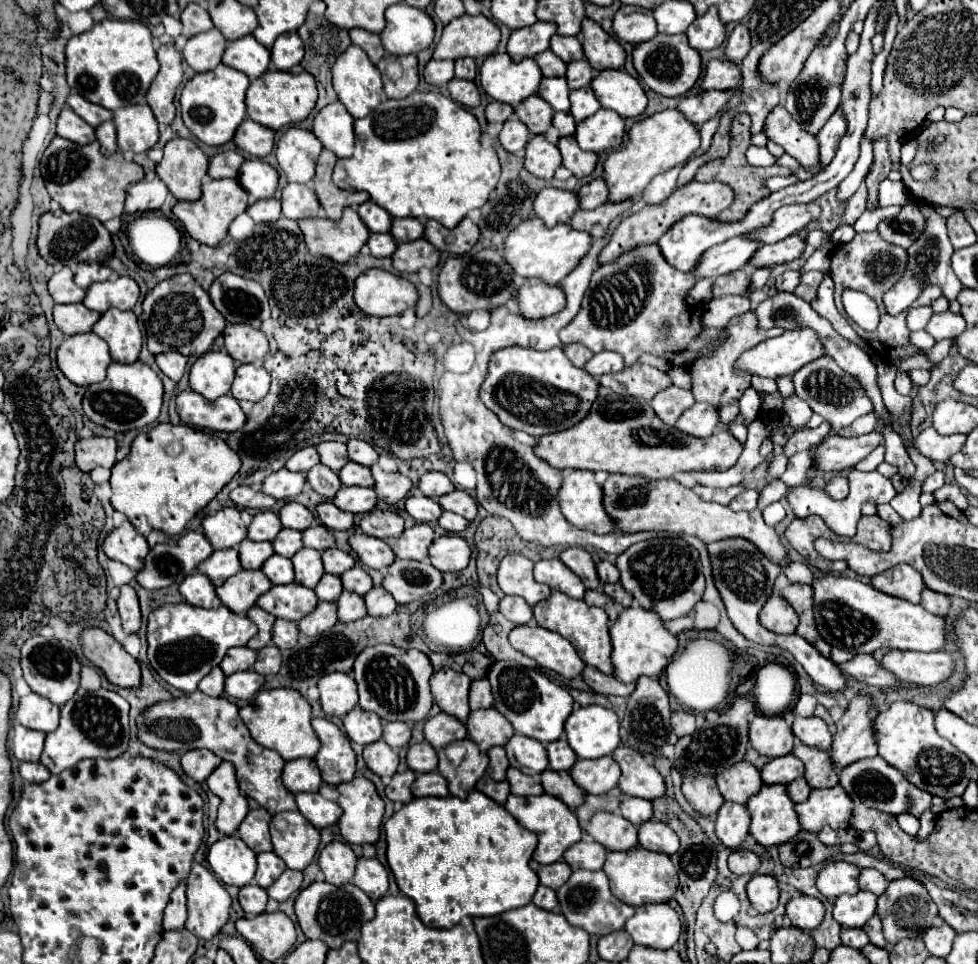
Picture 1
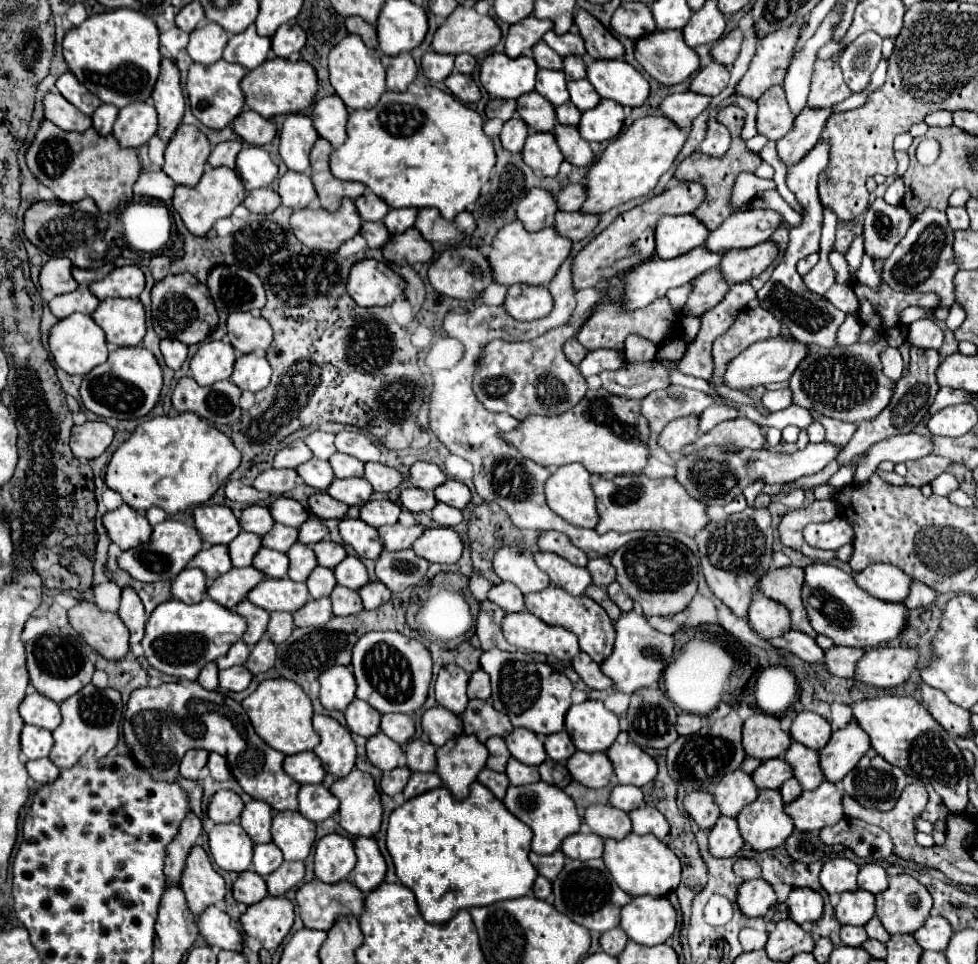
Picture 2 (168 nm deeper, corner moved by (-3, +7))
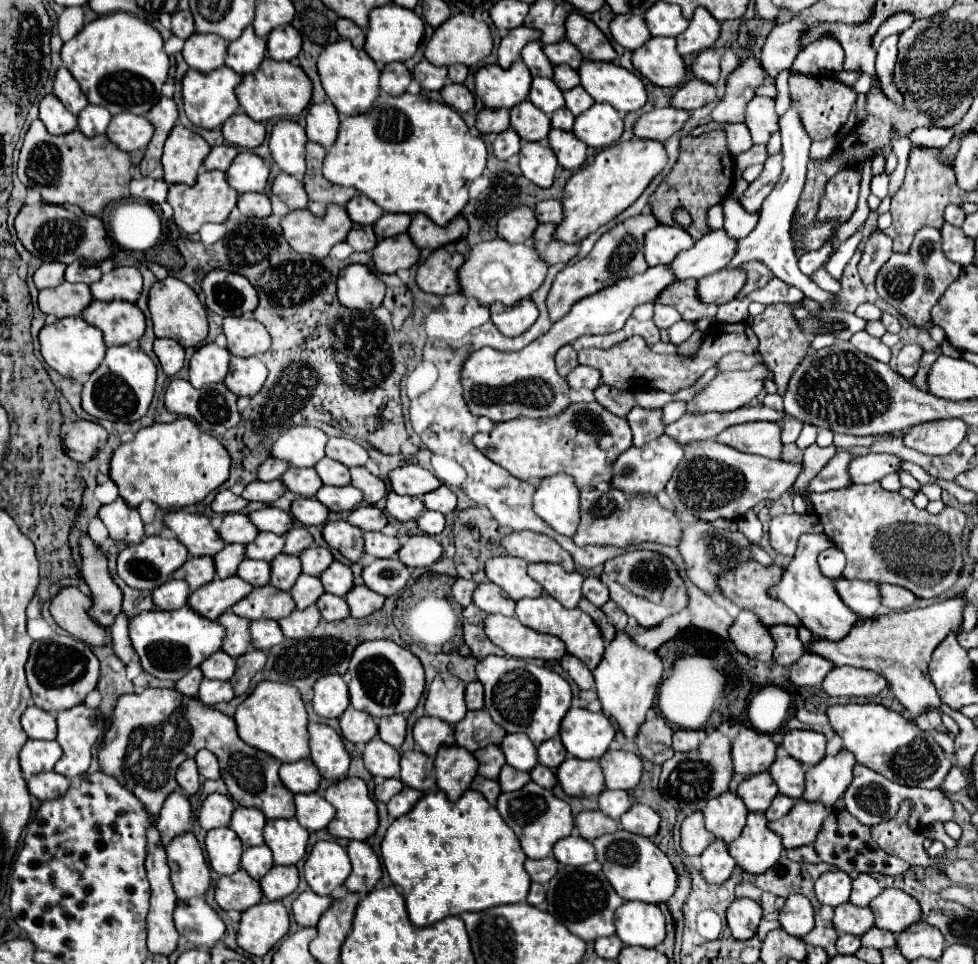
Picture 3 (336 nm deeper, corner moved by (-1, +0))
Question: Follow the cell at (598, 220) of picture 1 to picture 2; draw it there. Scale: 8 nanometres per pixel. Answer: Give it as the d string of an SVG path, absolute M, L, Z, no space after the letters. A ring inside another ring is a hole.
M559 211L555 215L553 227L561 237L567 237L569 241L581 241L595 229L597 221L599 221L599 215L583 215L579 211L575 213Z

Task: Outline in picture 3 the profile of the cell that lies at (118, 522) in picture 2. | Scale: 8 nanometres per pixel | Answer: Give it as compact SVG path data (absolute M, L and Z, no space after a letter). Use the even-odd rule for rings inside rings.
M117 498L109 506L99 508L99 518L109 530L109 536L117 542L127 542L127 544L137 544L145 538L143 532L143 522L141 516L135 508L129 508L125 500Z

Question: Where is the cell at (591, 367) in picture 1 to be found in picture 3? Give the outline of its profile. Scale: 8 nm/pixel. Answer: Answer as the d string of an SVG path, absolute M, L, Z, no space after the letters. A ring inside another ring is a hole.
M579 364L577 368L573 368L573 370L567 374L567 382L569 382L569 386L571 386L573 390L579 390L581 386L587 386L587 388L595 390L595 388L601 384L601 372L597 372L597 368Z

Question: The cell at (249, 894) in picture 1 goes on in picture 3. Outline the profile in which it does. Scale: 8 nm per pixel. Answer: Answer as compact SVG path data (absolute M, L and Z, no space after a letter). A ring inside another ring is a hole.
M239 870L231 876L223 876L215 888L215 900L223 910L247 910L253 904L263 900L259 882L253 880L245 870Z

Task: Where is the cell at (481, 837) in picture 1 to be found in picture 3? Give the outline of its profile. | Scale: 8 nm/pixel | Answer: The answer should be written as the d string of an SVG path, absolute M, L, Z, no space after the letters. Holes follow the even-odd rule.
M467 790L455 804L447 800L445 792L427 792L411 812L399 816L381 842L381 856L391 880L401 886L407 904L409 918L415 926L431 926L447 916L459 916L461 912L479 912L499 904L525 902L531 878L523 868L527 860L521 850L519 838L479 792Z

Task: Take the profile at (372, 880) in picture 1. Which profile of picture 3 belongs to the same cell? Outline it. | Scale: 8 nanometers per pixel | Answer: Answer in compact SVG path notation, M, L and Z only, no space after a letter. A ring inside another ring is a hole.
M349 842L347 854L351 858L353 870L349 874L349 880L345 880L345 886L349 892L369 894L375 890L375 886L381 880L381 864L377 854L367 842Z

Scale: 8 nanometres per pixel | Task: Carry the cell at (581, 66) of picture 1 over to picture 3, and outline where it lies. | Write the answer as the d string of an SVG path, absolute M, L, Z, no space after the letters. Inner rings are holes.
M559 64L559 66L555 66L553 80L565 92L565 90L571 90L571 88L579 86L579 72L573 70L573 68L569 68L567 64Z

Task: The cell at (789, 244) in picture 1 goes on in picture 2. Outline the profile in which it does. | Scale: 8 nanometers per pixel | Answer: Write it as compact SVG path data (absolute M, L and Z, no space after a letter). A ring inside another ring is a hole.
M765 241L751 249L727 251L723 255L723 261L719 263L719 269L723 273L723 279L731 287L735 283L749 281L759 273L763 273L773 263L775 257L777 257L777 245L771 241Z

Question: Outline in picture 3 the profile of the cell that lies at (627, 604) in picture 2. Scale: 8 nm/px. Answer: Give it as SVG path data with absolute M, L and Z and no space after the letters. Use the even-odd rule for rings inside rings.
M609 600L609 602L603 606L603 612L605 612L605 616L607 616L619 630L623 630L623 628L627 626L627 616L625 616L625 612L621 612L621 608L617 608L617 604L613 604L613 600Z

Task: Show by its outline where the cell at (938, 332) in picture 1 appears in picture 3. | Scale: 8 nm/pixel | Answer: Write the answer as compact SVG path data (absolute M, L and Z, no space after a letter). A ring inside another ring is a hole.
M915 342L903 346L899 356L897 356L897 372L901 376L905 376L905 378L911 378L917 372L917 368L919 368L919 360L921 360L923 352L925 352L923 346L919 346Z

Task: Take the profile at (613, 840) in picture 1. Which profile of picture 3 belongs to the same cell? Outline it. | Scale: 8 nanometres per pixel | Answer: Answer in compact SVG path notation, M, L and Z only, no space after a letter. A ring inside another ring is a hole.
M601 810L577 814L575 826L577 826L579 834L581 834L585 840L589 840L589 842L593 842L595 838L599 838L599 836L603 836L603 834L611 834L611 832L617 832L617 830L619 830L617 820L605 816Z

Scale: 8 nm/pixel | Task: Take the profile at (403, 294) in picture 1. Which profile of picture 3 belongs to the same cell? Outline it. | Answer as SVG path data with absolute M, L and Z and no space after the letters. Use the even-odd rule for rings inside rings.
M349 264L337 280L337 296L351 310L375 310L385 298L385 284L363 264Z

